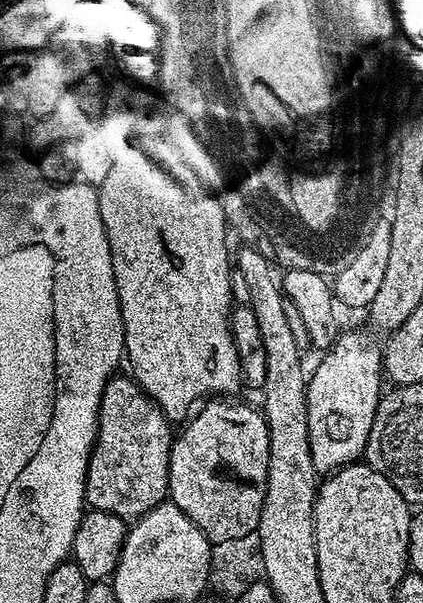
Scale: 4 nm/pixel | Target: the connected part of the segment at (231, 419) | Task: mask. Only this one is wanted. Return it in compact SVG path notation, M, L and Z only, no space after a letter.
M216 397L205 402L181 426L185 426L181 431L179 428L170 449L168 499L213 544L255 532L260 526L262 501L266 497L270 465L268 423L257 408L255 411L248 403L232 401Z

